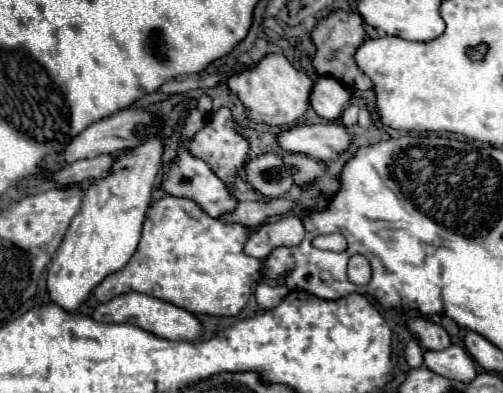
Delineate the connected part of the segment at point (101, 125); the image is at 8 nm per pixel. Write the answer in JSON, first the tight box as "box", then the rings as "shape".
{"box":[61,109,155,163],"shape":[[[123,109],[111,117],[105,117],[85,131],[75,135],[71,143],[63,149],[61,157],[65,163],[73,163],[79,159],[91,159],[105,153],[121,153],[139,143],[133,133],[135,125],[151,125],[155,121],[153,115],[137,111],[137,109]]]}

